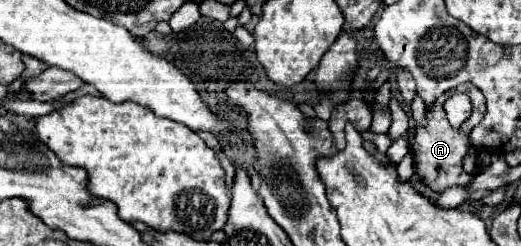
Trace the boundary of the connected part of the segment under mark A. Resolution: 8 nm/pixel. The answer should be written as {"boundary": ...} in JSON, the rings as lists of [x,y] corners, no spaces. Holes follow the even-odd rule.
{"boundary":[[[466,83],[466,85],[460,85],[456,89],[450,89],[444,93],[446,99],[442,99],[442,103],[436,99],[436,105],[432,111],[428,111],[428,125],[426,127],[420,127],[416,131],[416,137],[414,141],[410,143],[410,153],[414,155],[414,165],[416,165],[416,171],[418,175],[434,189],[434,191],[444,191],[448,187],[454,185],[454,167],[460,167],[462,163],[462,157],[466,155],[464,151],[464,145],[468,145],[468,133],[472,127],[476,127],[484,115],[486,115],[486,103],[484,103],[484,95],[478,87],[474,87],[472,83]],[[454,93],[466,93],[470,99],[472,99],[472,115],[462,123],[460,131],[454,131],[452,125],[448,123],[446,119],[446,113],[444,113],[444,103],[448,97],[452,97]]]}

